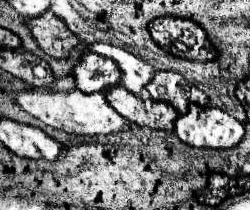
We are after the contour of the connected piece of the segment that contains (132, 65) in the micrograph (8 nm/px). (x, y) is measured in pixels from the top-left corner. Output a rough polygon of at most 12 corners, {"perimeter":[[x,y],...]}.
{"perimeter":[[91,43],[93,53],[109,57],[133,95],[145,95],[155,69],[141,57],[109,43]]}

